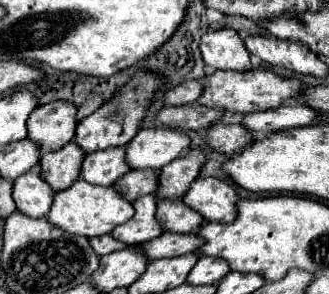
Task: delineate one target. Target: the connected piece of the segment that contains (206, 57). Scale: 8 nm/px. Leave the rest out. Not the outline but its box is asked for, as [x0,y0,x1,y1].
[201,29,251,71]

